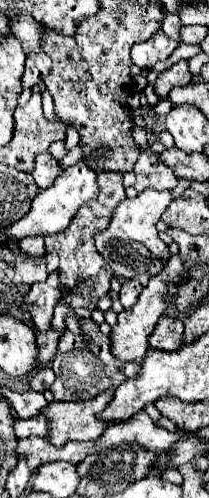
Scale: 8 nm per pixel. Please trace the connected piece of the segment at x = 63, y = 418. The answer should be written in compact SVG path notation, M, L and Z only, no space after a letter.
M112 389L100 393L90 401L76 403L60 403L50 401L40 413L50 423L50 437L46 437L54 447L62 447L66 441L94 441L98 439L106 423L102 423L96 415L106 409L106 403L112 399Z

